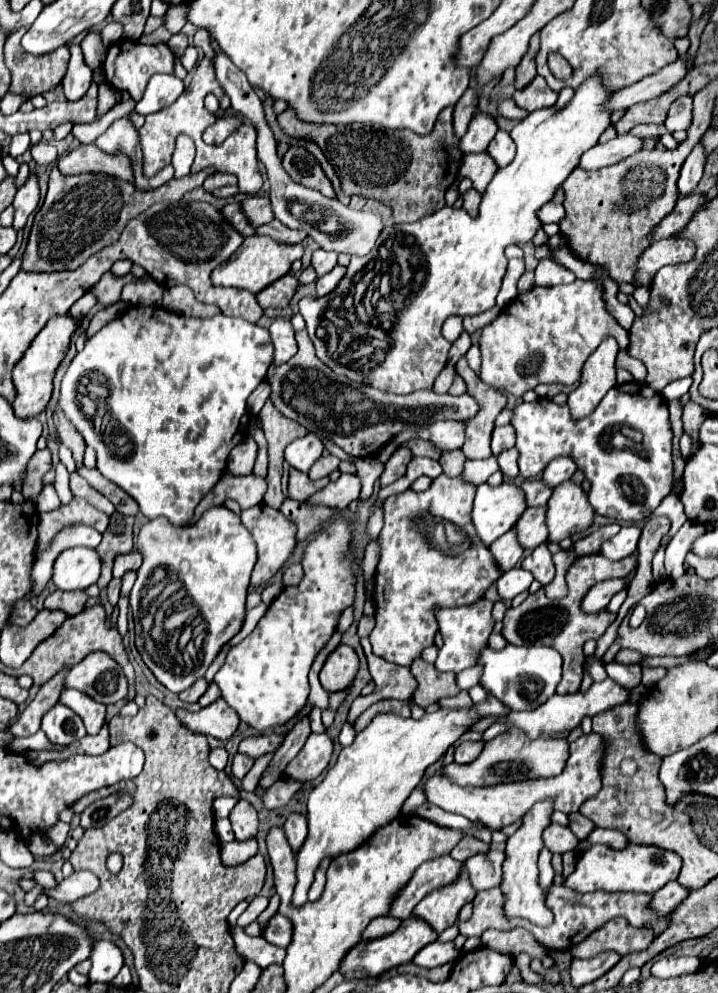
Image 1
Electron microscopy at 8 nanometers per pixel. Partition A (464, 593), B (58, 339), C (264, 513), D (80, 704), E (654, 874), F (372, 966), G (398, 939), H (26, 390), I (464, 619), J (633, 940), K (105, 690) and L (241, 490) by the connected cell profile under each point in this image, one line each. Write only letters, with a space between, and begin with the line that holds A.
A
B H
C
D
E
F G
I
J
K
L

